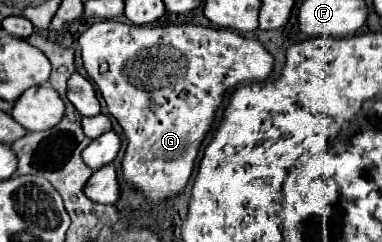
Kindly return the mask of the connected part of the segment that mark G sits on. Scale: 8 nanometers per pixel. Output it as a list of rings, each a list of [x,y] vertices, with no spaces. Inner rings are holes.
[[[97,21],[79,35],[77,43],[81,45],[87,77],[97,85],[107,103],[107,111],[119,121],[127,137],[123,179],[141,193],[149,205],[175,203],[183,195],[201,143],[211,131],[215,111],[221,107],[225,91],[243,81],[263,81],[273,71],[273,57],[259,41],[245,39],[229,29],[186,24],[137,27],[119,21]]]

